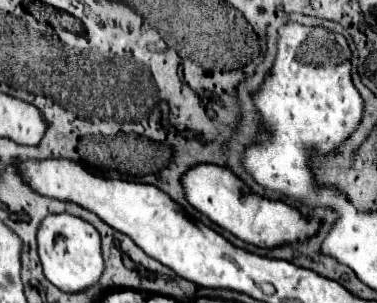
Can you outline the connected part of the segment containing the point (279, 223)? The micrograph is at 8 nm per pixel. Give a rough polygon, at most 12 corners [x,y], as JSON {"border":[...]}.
{"border":[[228,168],[180,178],[192,208],[254,246],[310,238],[318,222],[252,194]]}

